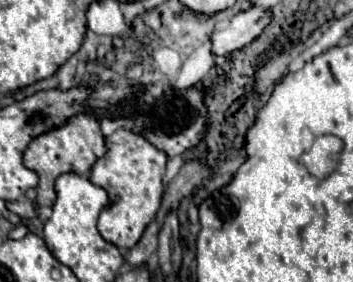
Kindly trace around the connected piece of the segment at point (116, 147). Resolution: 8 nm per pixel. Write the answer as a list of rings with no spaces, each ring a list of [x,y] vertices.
[[[119,128],[111,136],[105,138],[107,152],[103,158],[99,158],[93,168],[89,180],[105,190],[109,190],[109,204],[103,208],[99,216],[97,230],[99,234],[115,244],[119,250],[133,248],[147,224],[155,218],[161,196],[163,196],[163,174],[167,164],[167,154],[159,152],[157,148],[151,148],[147,140],[141,136],[135,136],[133,132],[127,132],[125,128]]]

